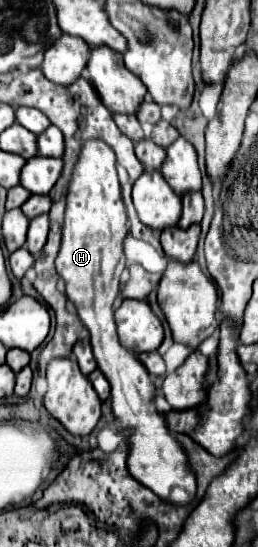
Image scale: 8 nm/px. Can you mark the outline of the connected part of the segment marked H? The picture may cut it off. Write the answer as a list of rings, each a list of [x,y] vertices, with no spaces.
[[[99,140],[87,142],[83,146],[79,162],[73,172],[73,180],[67,194],[67,210],[65,210],[65,224],[63,224],[63,242],[59,256],[55,260],[59,276],[65,280],[65,294],[75,304],[77,316],[91,332],[91,346],[97,360],[99,370],[105,374],[105,378],[111,384],[111,400],[113,400],[113,414],[121,420],[121,426],[125,430],[133,430],[133,436],[129,438],[131,450],[127,468],[135,480],[139,480],[143,486],[151,488],[159,498],[171,502],[171,504],[187,504],[195,496],[195,476],[187,466],[187,456],[179,442],[169,434],[167,422],[163,422],[163,416],[157,414],[153,408],[153,382],[149,380],[149,374],[145,366],[137,360],[137,356],[129,350],[125,350],[117,336],[117,326],[113,320],[113,302],[119,296],[119,276],[125,268],[125,254],[123,254],[123,238],[127,234],[127,214],[121,200],[121,188],[117,180],[117,168],[115,168],[115,152]]]

